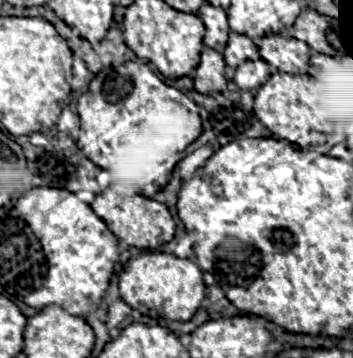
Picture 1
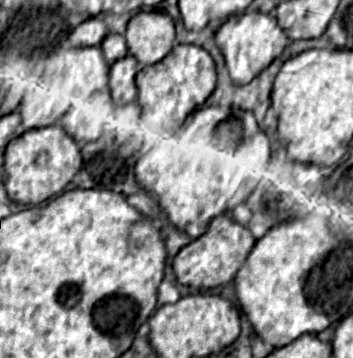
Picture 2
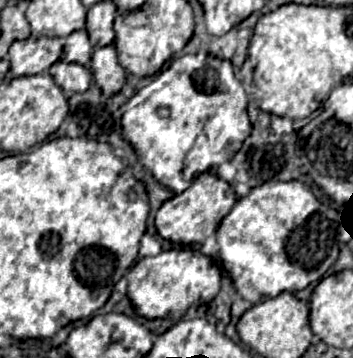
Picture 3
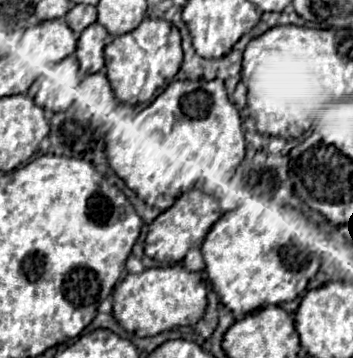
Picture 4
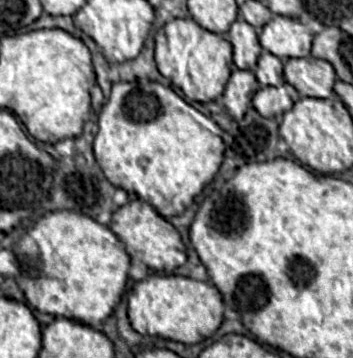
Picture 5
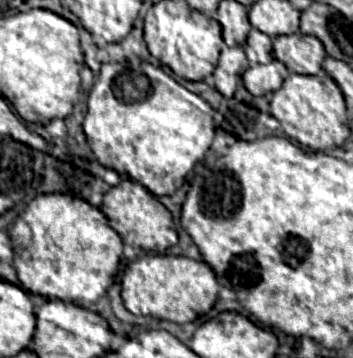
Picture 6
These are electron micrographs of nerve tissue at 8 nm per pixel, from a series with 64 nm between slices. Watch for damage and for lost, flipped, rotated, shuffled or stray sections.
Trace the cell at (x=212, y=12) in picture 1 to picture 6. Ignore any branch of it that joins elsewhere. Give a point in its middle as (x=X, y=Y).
(x=234, y=18)

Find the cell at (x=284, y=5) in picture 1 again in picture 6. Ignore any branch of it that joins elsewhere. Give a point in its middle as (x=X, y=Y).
(x=273, y=15)

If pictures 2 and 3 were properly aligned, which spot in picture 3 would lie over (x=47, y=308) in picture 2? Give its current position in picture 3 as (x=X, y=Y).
(x=28, y=256)

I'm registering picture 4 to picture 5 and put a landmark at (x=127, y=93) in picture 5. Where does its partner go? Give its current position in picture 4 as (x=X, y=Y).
(x=209, y=92)

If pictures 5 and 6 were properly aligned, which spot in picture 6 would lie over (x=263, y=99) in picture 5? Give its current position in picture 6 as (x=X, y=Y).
(x=252, y=77)

